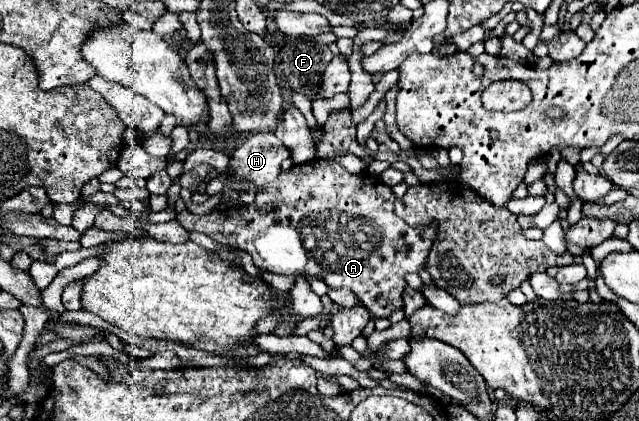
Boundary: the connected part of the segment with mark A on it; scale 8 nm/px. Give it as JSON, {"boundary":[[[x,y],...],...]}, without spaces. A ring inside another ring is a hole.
{"boundary":[[[314,159],[282,171],[274,181],[274,191],[270,191],[270,185],[266,185],[264,191],[256,193],[254,203],[246,205],[240,211],[232,211],[226,219],[220,217],[218,211],[212,211],[208,215],[182,211],[176,215],[176,221],[148,223],[144,225],[144,229],[150,237],[166,243],[188,241],[184,229],[200,231],[220,243],[220,257],[232,261],[234,265],[240,265],[240,259],[230,253],[234,247],[224,245],[236,245],[248,251],[254,265],[264,271],[282,275],[310,275],[322,279],[330,289],[350,289],[374,317],[390,317],[394,311],[404,307],[402,295],[406,287],[406,275],[420,273],[426,267],[428,253],[436,241],[436,223],[430,223],[426,227],[410,227],[406,221],[396,217],[394,201],[396,197],[392,193],[392,187],[384,185],[378,175],[372,175],[368,171],[354,175],[330,159]]]}

